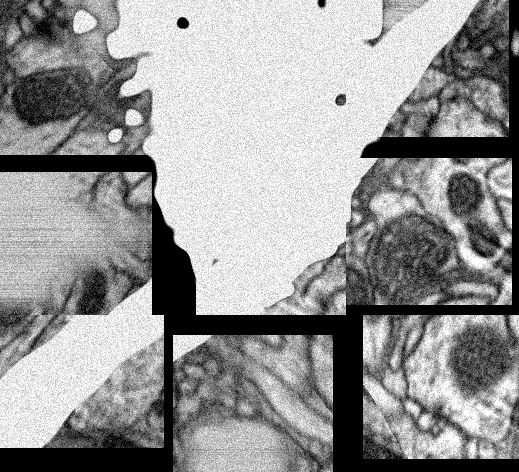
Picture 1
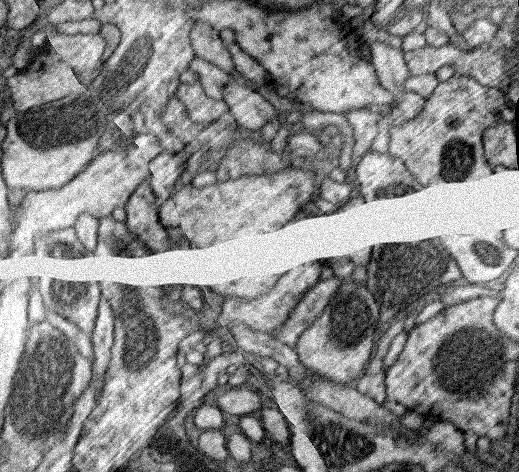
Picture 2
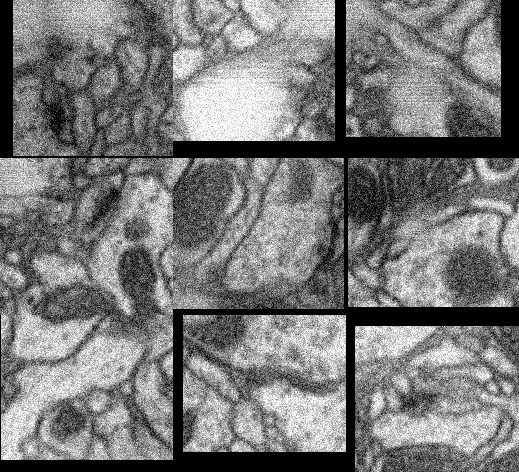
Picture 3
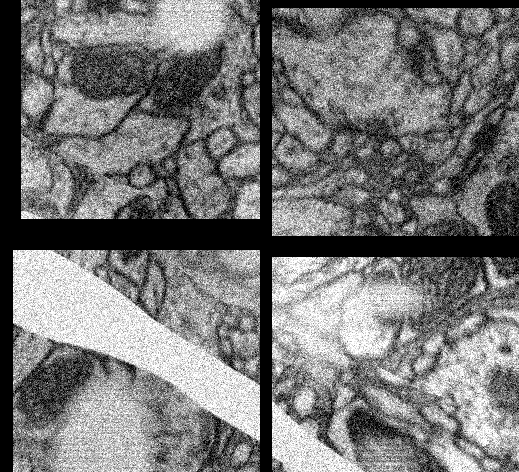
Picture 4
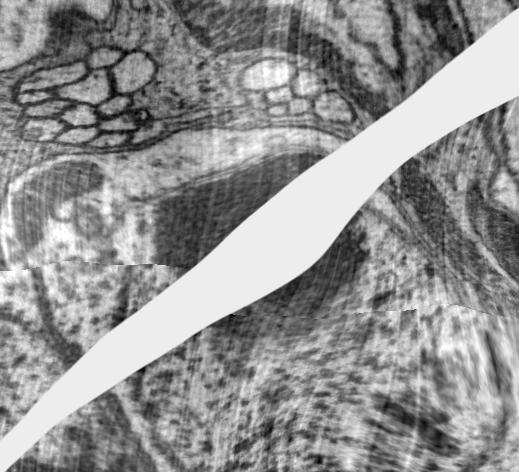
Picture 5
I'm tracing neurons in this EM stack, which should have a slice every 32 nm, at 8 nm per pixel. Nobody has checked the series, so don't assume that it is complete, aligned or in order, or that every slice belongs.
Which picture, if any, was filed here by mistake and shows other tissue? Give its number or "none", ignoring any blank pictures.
5

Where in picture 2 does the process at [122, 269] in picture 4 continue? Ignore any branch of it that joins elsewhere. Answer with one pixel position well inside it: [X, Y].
[67, 286]

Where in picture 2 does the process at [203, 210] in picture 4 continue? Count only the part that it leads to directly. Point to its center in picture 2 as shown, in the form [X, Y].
[142, 213]

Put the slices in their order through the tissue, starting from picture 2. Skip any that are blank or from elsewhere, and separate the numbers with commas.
2, 1, 3, 4

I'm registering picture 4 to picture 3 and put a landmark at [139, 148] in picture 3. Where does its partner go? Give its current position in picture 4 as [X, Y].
[506, 86]

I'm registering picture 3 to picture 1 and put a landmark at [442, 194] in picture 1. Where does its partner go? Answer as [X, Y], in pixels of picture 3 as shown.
[111, 269]

